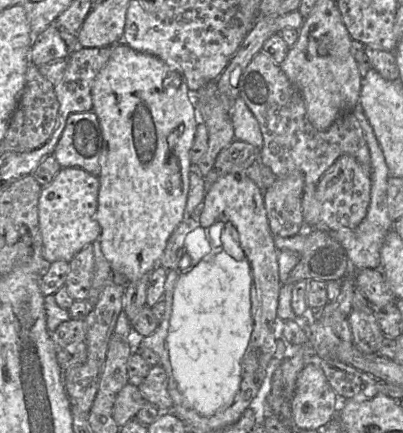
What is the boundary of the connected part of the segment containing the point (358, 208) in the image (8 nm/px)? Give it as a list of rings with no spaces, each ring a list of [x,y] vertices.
[[[350,155],[339,157],[317,184],[320,226],[329,231],[356,228],[367,214],[371,199],[371,175]]]

